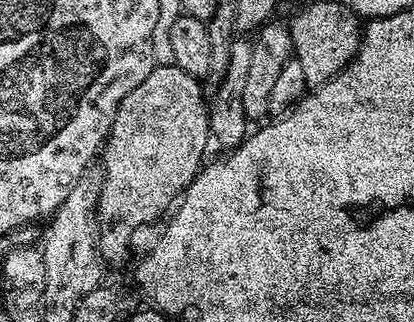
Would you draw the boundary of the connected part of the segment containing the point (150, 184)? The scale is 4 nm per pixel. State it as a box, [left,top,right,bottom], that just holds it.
[96,65,211,265]

